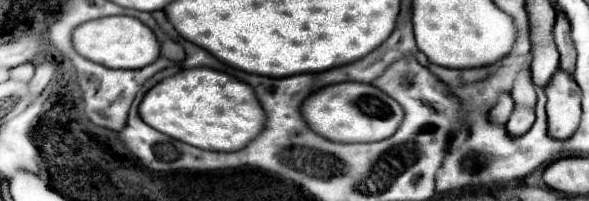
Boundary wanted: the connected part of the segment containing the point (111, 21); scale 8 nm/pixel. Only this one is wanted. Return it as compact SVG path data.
M103 17L83 23L73 31L73 47L85 59L109 69L141 69L155 63L161 55L161 45L155 33L135 17Z

